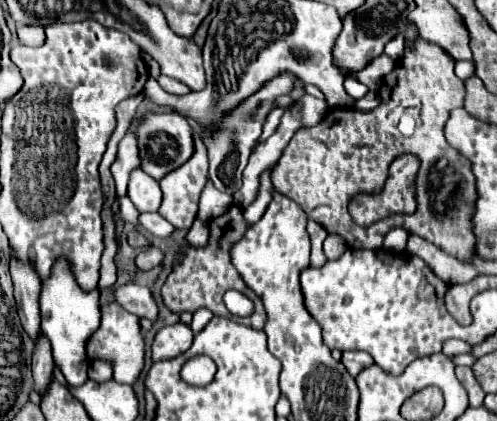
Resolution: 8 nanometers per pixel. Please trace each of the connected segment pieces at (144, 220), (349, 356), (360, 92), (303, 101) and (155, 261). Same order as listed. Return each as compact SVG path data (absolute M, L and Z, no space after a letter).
M158 212L156 213L142 213L139 215L139 222L141 226L149 233L157 238L165 239L172 235L174 228L170 224L170 232L163 232L161 230L169 228L169 222L164 219Z
M356 350L356 352L342 352L342 364L346 366L348 374L356 378L364 368L372 366L374 360L372 356L368 356L368 352Z
M348 78L348 80L344 82L344 90L346 90L348 96L352 96L354 100L362 98L362 96L368 92L368 88L366 88L364 84L360 84L358 80L354 80L354 78Z
M302 96L296 104L300 104L300 120L304 128L310 128L312 124L318 124L320 116L327 112L329 105L324 100L312 98L312 96Z
M146 248L146 250L142 250L138 256L136 256L136 266L140 268L140 270L150 270L150 268L154 268L154 266L158 266L162 262L162 252L158 250L158 248Z

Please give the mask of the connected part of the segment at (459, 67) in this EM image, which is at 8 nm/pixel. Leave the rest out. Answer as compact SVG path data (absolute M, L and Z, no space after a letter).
M462 60L462 62L456 62L456 76L460 80L468 80L468 76L474 76L476 68L474 68L474 62L472 60Z

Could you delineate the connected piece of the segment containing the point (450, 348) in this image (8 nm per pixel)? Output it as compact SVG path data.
M446 340L444 342L444 348L442 348L442 352L446 354L446 356L454 356L454 354L466 354L470 348L468 348L468 344L464 344L462 340Z

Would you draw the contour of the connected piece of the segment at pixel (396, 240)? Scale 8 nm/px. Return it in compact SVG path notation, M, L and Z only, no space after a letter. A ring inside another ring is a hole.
M394 228L394 230L384 238L384 246L382 246L382 248L388 248L390 252L404 252L406 238L408 238L408 232L406 232L406 230Z

